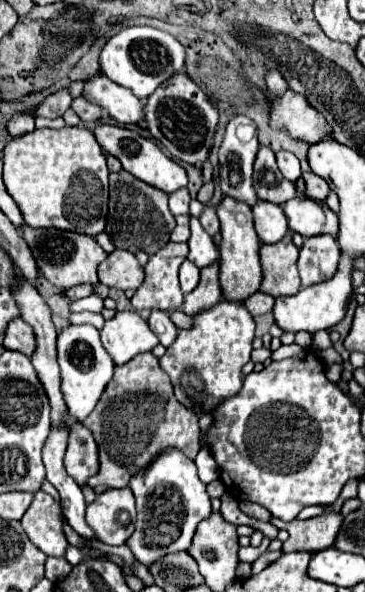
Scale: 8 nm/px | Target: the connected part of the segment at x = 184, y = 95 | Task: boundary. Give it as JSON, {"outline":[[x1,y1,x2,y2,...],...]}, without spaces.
{"outline":[[175,74,161,84,145,102,147,130,159,140,175,160,201,168,209,158,213,136,217,128,217,106,205,96,205,92,185,74]]}

